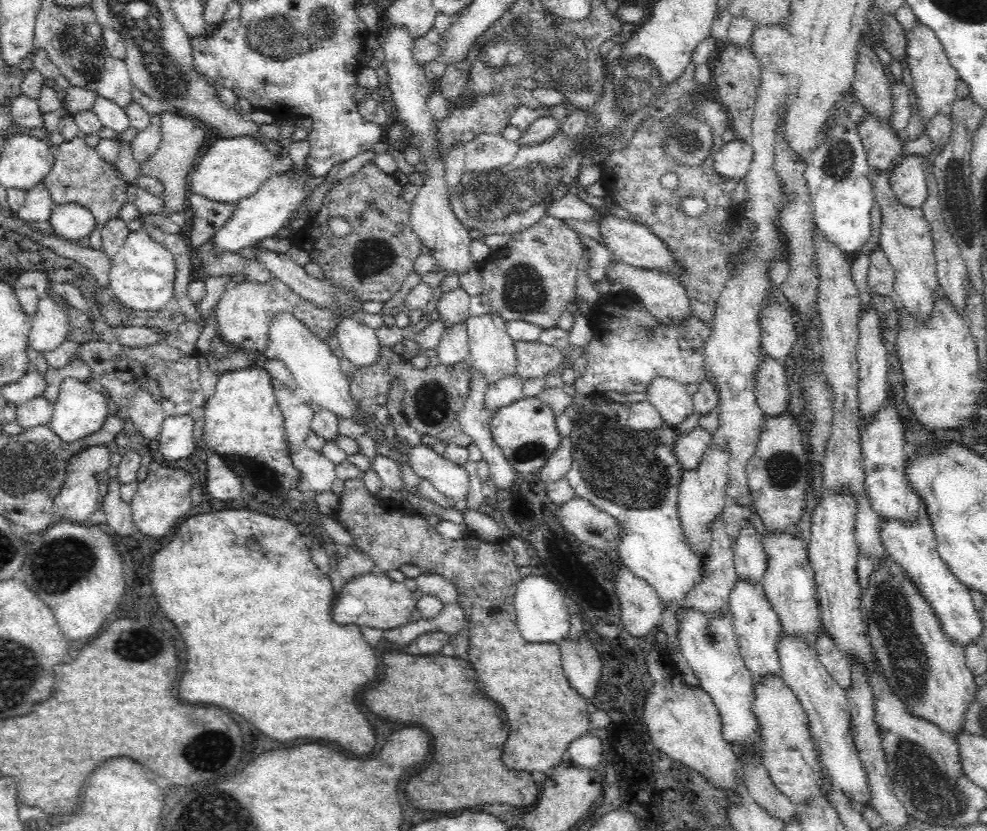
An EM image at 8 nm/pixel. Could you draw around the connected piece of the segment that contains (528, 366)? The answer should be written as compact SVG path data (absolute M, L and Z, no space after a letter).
M513 340L513 344L517 359L516 374L524 381L527 378L544 378L554 370L561 370L567 353L539 342L526 343Z

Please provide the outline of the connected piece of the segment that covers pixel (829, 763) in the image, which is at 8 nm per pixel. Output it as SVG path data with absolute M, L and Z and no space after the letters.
M783 633L776 651L779 652L781 677L792 689L807 714L809 731L819 742L818 759L827 770L831 784L840 788L850 801L862 803L864 807L870 806L870 787L854 744L850 711L844 689L826 671L818 659L816 649L814 646L809 646L803 636L789 636Z

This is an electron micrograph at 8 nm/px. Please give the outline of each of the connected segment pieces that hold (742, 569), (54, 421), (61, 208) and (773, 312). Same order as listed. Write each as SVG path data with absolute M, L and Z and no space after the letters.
M751 523L744 524L736 539L731 540L732 562L739 580L761 582L766 570L766 555L762 551L759 533Z
M68 377L61 385L59 395L53 402L50 429L64 442L70 444L100 430L107 418L107 404L104 396L95 389L90 389L82 381Z
M79 204L55 205L48 223L56 235L76 242L89 236L95 226L92 213Z
M774 299L760 308L761 350L784 363L797 341L792 311Z

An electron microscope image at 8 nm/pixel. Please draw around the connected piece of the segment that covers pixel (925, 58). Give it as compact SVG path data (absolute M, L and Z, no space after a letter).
M920 22L916 23L907 34L905 52L908 55L907 61L914 95L914 104L912 104L914 112L912 114L919 116L926 123L926 127L936 115L950 117L952 105L957 99L956 84L959 78L935 32Z

